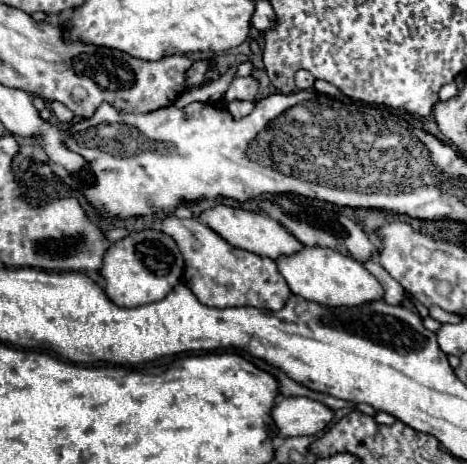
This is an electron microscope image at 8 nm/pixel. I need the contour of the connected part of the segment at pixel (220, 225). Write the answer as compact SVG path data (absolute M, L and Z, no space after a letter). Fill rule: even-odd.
M219 204L219 206L203 212L199 216L199 220L203 224L207 224L209 228L213 228L215 232L219 232L219 236L223 236L235 248L243 248L243 250L255 252L259 256L267 256L271 260L277 260L281 256L291 256L291 254L297 254L299 250L303 250L303 244L283 224L279 224L277 220L273 220L271 216L265 216L265 214Z

